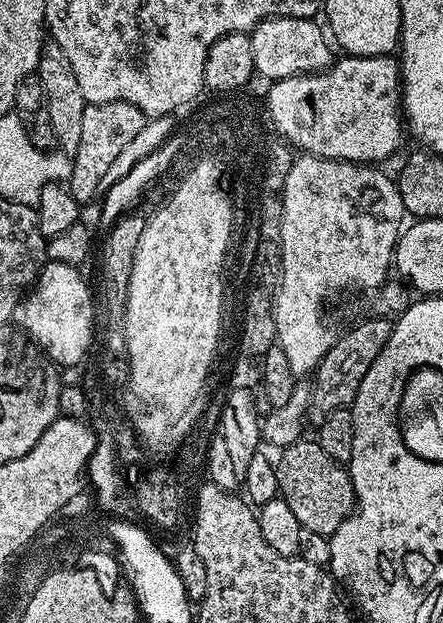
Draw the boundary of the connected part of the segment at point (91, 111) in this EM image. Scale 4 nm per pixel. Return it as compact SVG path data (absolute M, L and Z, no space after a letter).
M104 102L87 104L84 110L80 133L80 146L72 153L74 165L68 181L70 193L76 198L79 206L86 206L93 196L99 195L100 178L104 178L108 166L128 147L128 142L140 134L148 117L136 106L128 102Z

